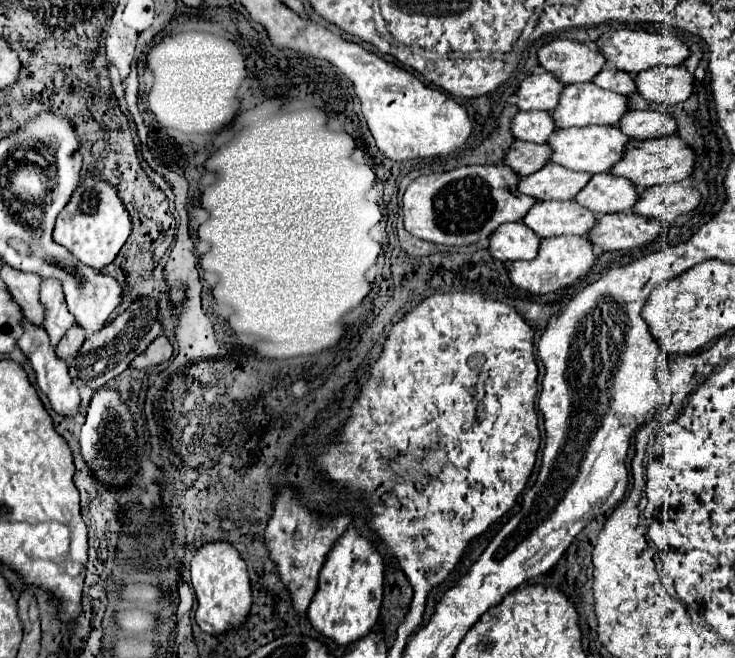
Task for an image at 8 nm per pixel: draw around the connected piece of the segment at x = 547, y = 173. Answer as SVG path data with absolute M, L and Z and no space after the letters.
M545 164L535 174L521 178L517 192L537 200L573 200L589 180L591 174L587 172L573 172L559 164Z

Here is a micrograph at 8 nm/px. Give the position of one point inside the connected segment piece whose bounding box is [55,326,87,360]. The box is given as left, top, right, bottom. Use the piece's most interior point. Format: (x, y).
(70, 343)

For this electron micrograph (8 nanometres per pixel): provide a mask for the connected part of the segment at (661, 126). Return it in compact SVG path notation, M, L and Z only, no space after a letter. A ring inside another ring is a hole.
M629 110L621 118L617 128L629 138L647 140L647 138L661 138L661 136L675 134L677 122L673 116L655 110Z

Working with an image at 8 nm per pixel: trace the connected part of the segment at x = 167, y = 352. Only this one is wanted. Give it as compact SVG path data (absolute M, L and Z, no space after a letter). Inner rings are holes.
M157 336L149 344L149 348L131 362L131 368L143 370L143 368L149 368L149 366L163 364L163 362L167 362L171 358L171 354L173 354L173 346L169 344L169 340L165 336Z

